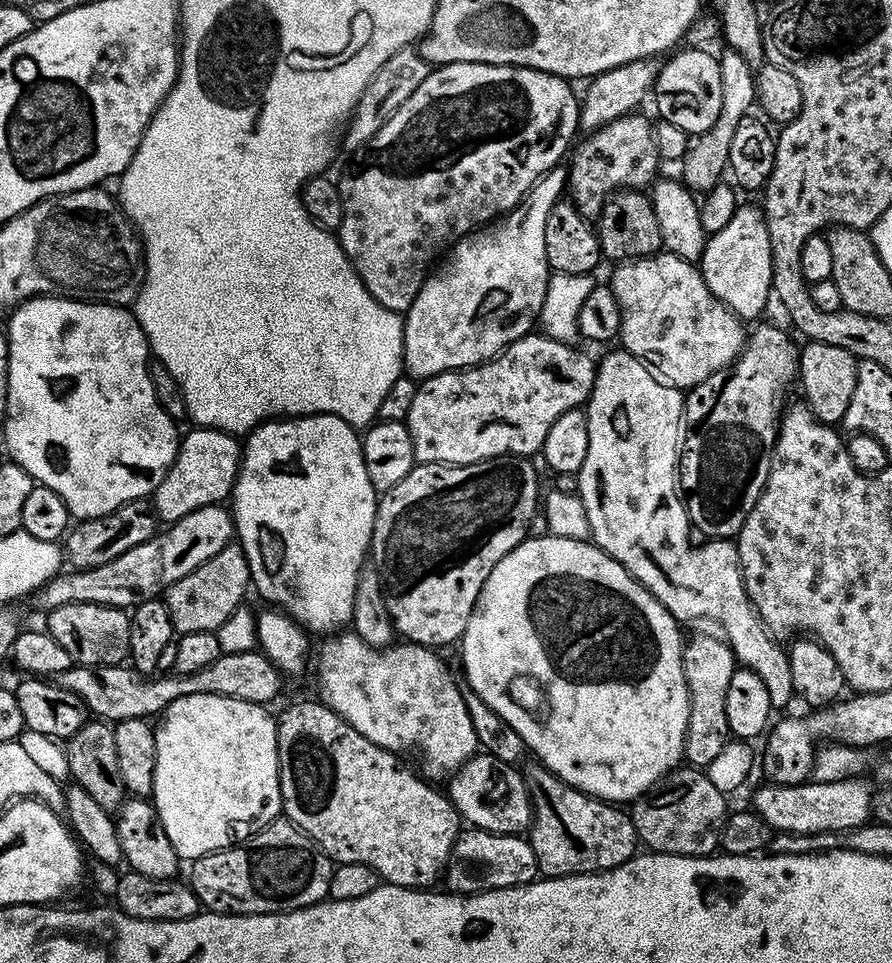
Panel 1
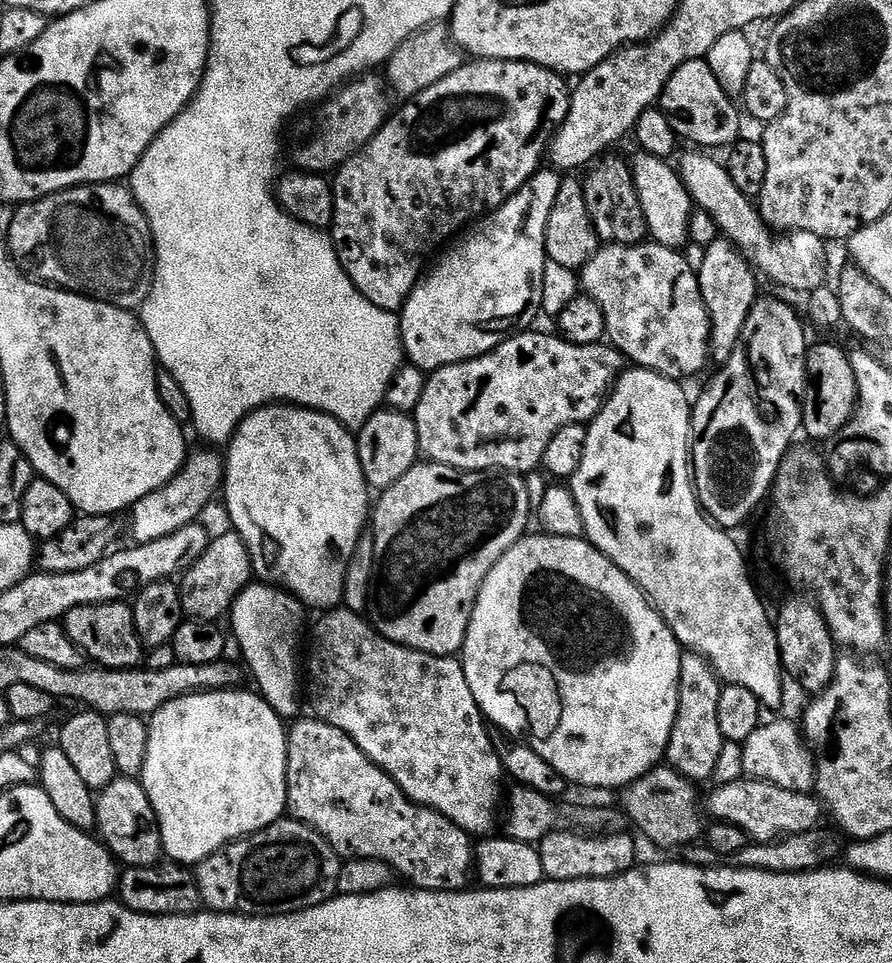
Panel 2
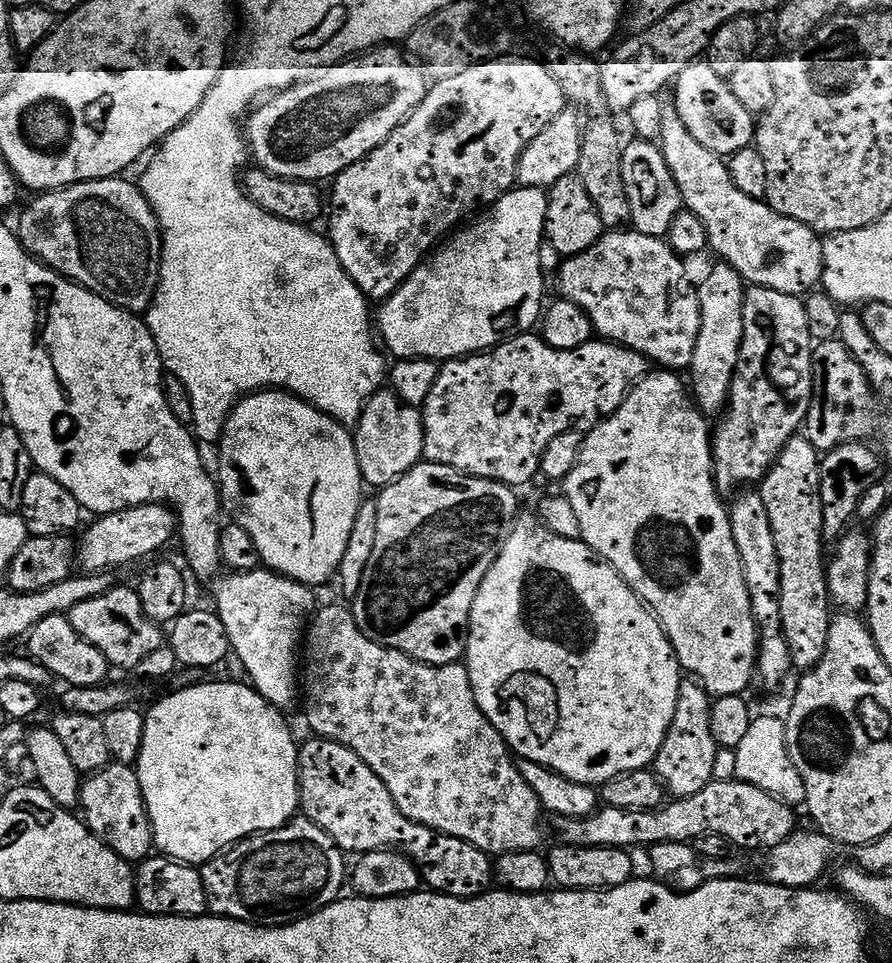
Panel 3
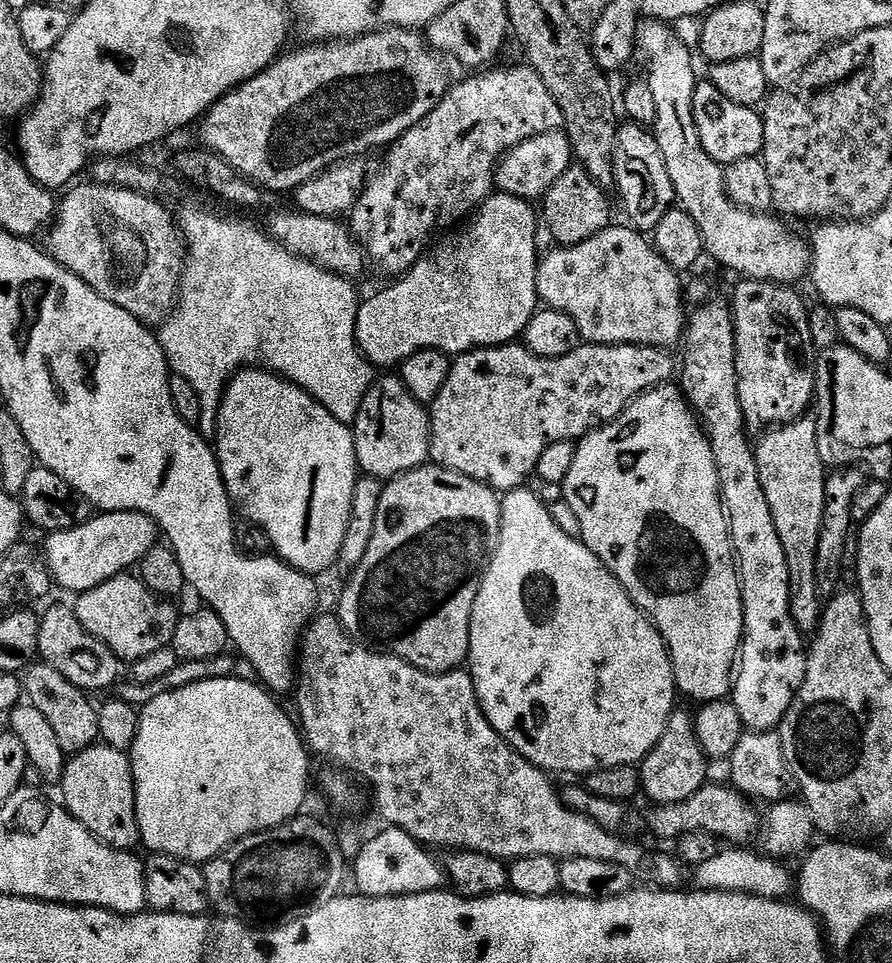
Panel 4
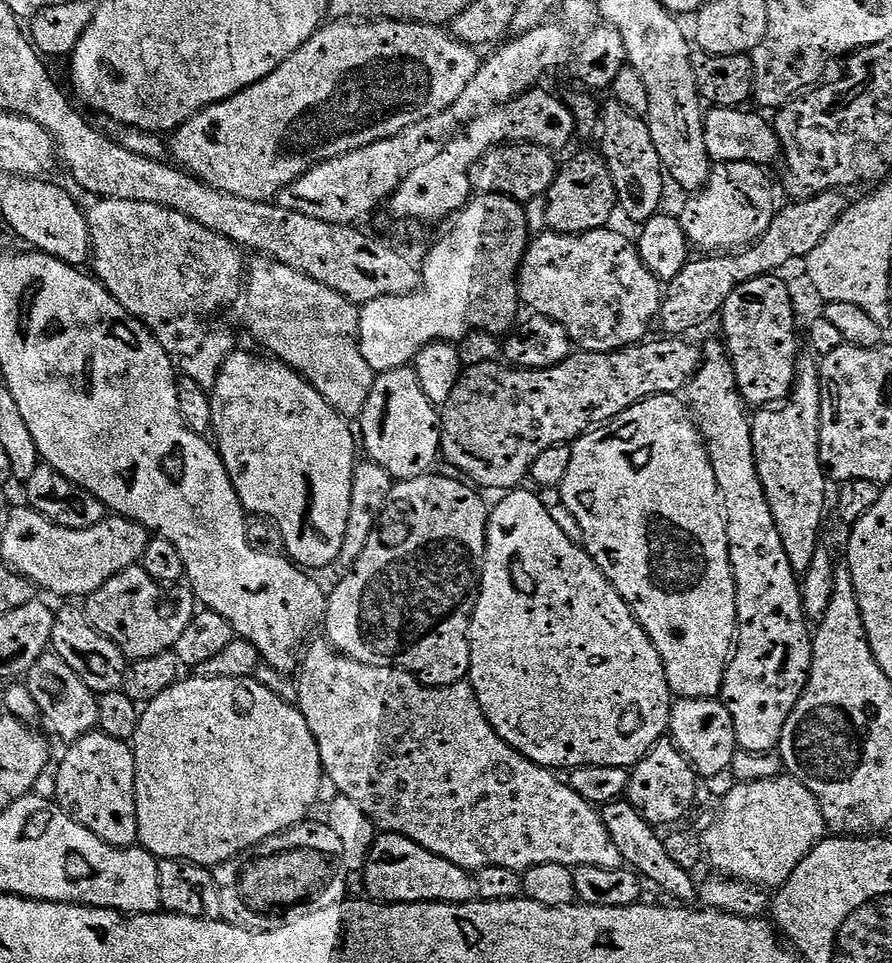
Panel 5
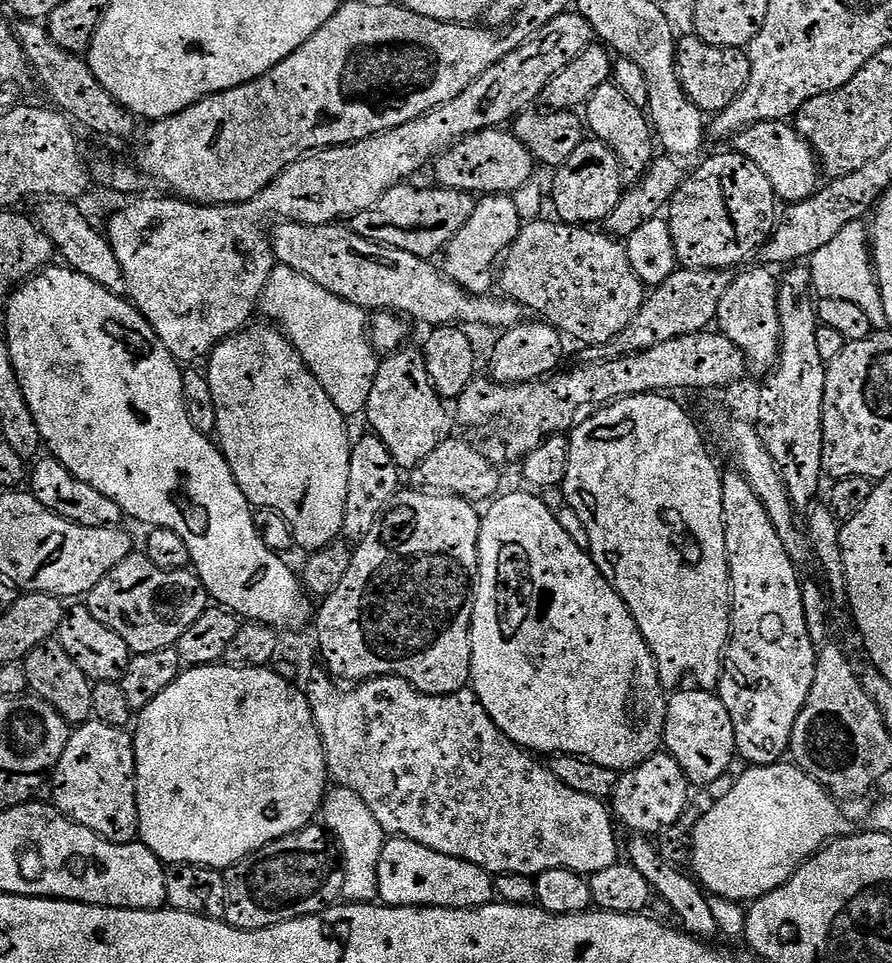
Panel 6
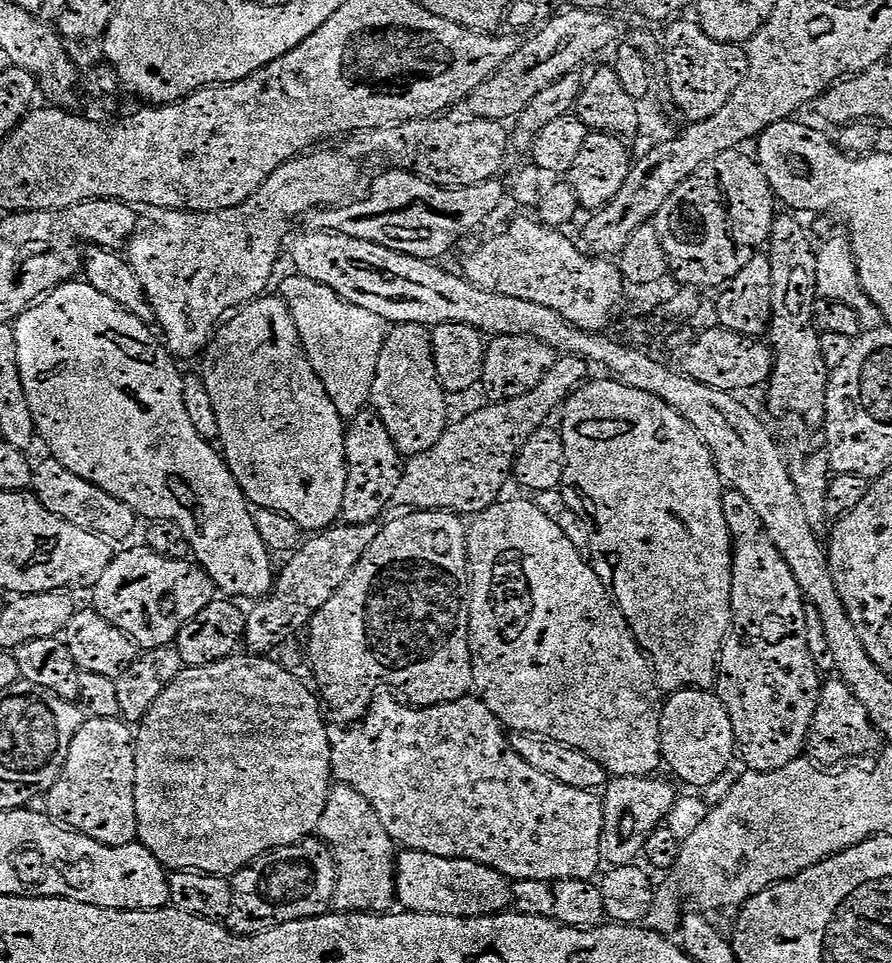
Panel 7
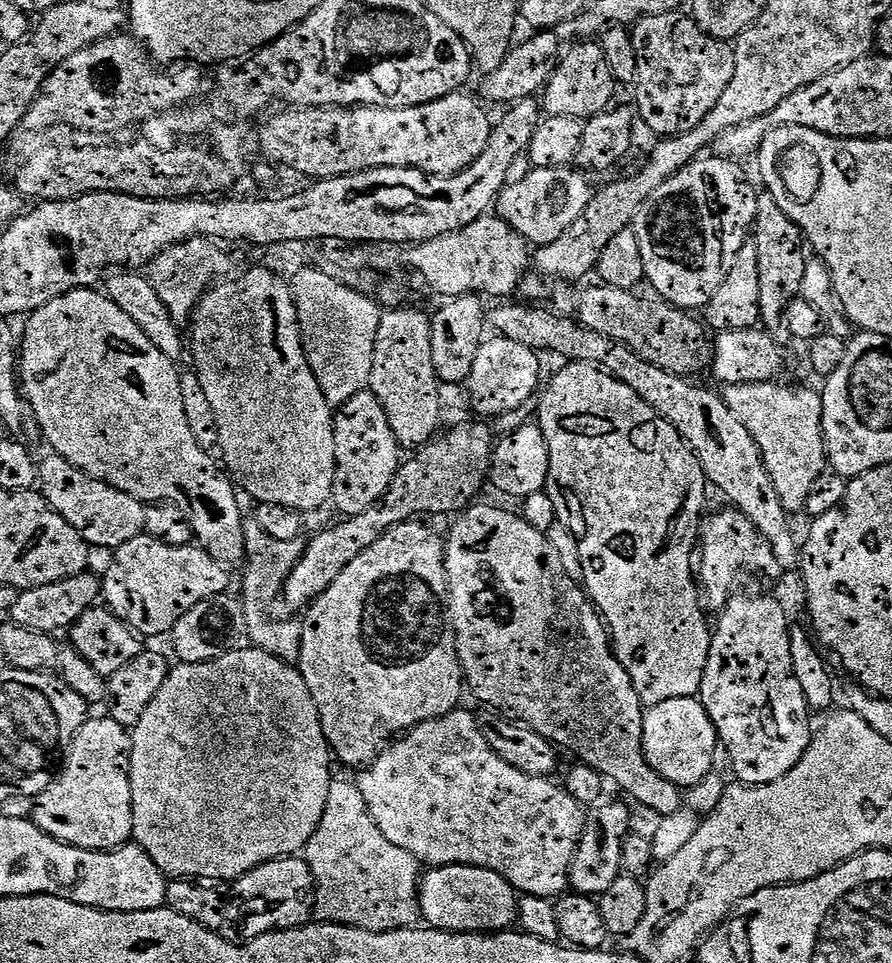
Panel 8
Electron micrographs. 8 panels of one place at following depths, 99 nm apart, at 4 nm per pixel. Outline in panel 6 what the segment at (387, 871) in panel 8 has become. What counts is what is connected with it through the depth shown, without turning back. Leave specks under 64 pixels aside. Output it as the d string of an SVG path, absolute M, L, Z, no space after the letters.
M332 786L327 789L322 805L323 827L330 833L342 861L344 881L340 896L353 904L367 904L377 899L378 858L382 854L386 834L370 814L370 806L354 794L354 790Z

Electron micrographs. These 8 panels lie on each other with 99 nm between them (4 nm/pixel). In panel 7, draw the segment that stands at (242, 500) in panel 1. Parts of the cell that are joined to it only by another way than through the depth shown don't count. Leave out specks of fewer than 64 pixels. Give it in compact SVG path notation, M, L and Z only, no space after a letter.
M265 294L245 304L235 314L229 315L212 333L212 339L202 353L203 360L204 388L208 391L208 400L212 403L213 414L216 415L216 428L220 431L219 447L222 449L224 463L232 471L232 477L236 479L238 486L244 491L249 505L286 514L286 518L290 518L299 528L312 534L333 527L341 519L342 498L346 490L348 473L348 465L344 463L346 420L338 414L338 410L334 410L334 402L330 402L330 394L326 394L326 386L322 386L314 366L308 361L308 355L304 353L300 335L294 326L294 318L284 300L276 294L272 296Z

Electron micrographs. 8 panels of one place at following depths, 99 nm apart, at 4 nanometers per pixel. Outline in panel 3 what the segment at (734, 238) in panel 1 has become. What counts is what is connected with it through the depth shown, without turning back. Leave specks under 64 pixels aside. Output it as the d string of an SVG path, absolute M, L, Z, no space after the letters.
M720 262L717 268L705 278L699 281L700 293L700 333L698 342L694 346L694 358L690 365L692 372L692 384L690 380L690 392L694 397L694 403L705 417L719 417L727 409L728 394L732 390L732 379L738 366L738 358L742 350L742 338L744 337L744 293L746 282L730 265Z

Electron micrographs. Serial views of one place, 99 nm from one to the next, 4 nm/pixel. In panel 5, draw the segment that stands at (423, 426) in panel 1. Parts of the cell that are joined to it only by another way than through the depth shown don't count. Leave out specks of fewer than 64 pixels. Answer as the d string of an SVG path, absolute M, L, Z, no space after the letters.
M664 338L666 340L652 340L633 344L631 348L622 348L619 352L582 352L567 356L558 366L553 368L514 368L507 362L495 364L492 360L484 360L481 364L469 363L458 378L458 386L454 386L454 394L450 394L448 401L442 405L440 412L440 451L443 459L449 460L457 468L461 477L467 478L473 485L484 488L504 488L500 490L516 490L521 487L523 480L529 479L534 458L542 454L542 450L550 450L550 446L555 444L571 445L580 439L585 432L593 427L603 426L618 414L622 414L630 406L638 402L648 400L651 396L671 396L680 394L687 389L688 384L694 378L696 371L700 369L702 363L702 352L699 347L695 348L688 338Z

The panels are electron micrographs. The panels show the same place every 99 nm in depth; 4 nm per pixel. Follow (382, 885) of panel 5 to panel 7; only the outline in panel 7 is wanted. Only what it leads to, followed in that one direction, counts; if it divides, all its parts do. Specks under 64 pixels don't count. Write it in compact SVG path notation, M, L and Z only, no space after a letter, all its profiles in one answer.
M404 850L396 857L395 899L401 909L447 916L496 916L512 902L512 884L507 876L490 866L458 858L438 858Z

